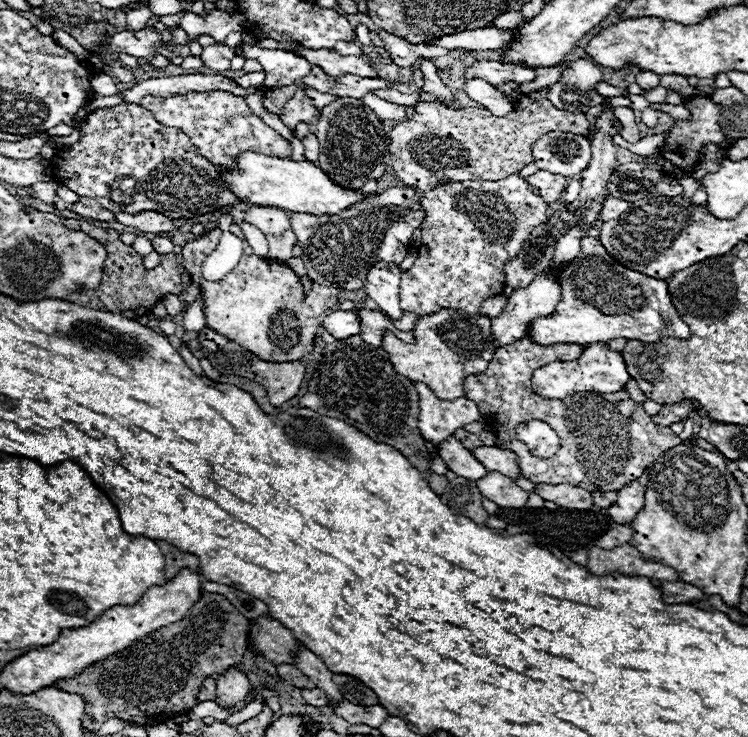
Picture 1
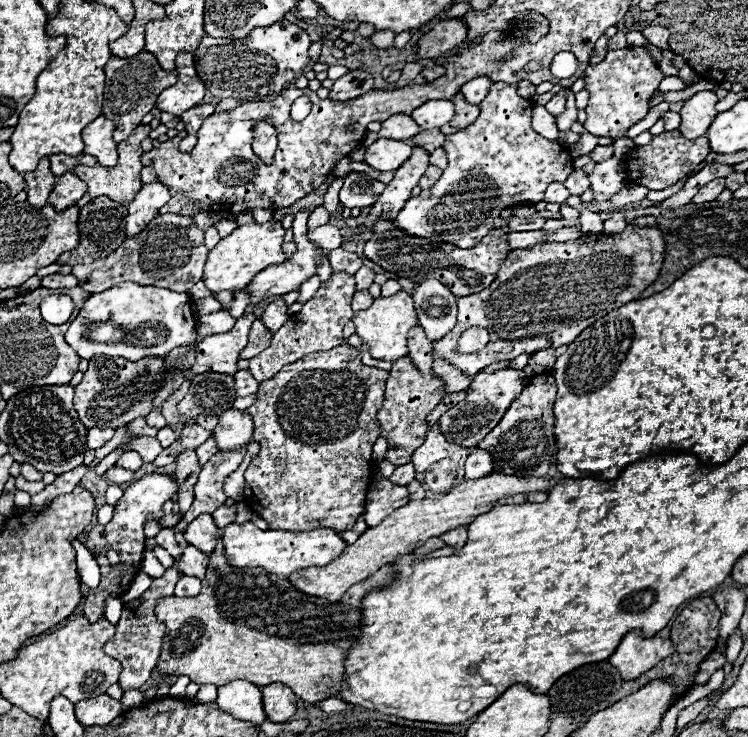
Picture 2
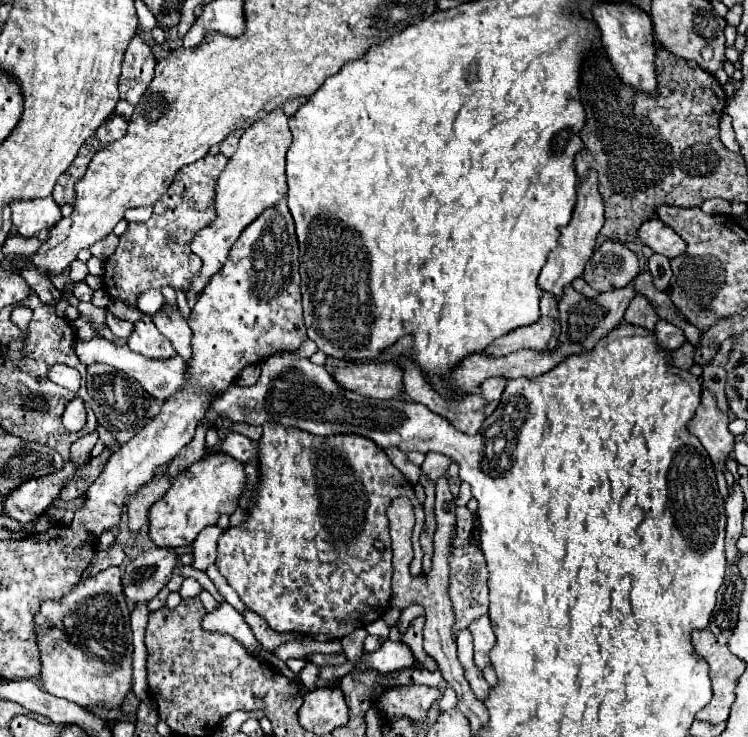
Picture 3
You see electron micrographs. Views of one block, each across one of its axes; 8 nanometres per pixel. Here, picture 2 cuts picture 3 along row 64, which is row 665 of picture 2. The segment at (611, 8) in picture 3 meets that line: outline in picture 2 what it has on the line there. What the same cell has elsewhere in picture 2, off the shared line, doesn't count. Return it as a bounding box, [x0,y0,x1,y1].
[610,630,676,680]

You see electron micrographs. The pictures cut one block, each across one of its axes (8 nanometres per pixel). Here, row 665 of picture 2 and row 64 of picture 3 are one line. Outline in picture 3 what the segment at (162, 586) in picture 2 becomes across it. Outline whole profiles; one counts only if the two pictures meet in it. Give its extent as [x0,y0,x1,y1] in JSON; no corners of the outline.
[120,34,156,104]

